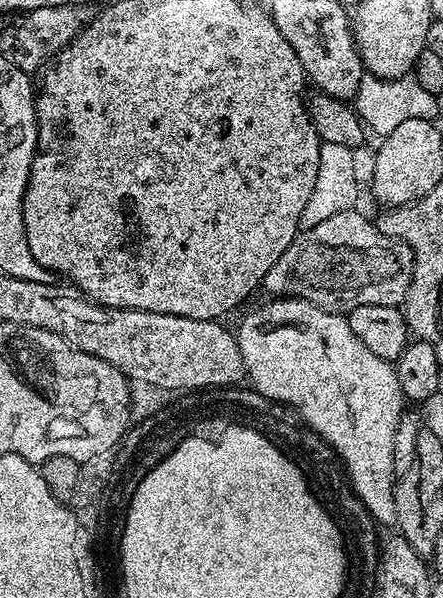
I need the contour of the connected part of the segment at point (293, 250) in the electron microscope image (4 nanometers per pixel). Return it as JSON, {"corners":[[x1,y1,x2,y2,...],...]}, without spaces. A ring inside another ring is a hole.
{"corners":[[355,208,336,212,336,216,328,216,328,220,323,220,321,224,302,230,294,237,292,244,284,248,280,260,268,268,265,289,270,289,274,296,303,298,316,304,316,308,324,308,324,312,343,316,349,316,356,308,368,304,401,307,405,303,414,271,412,248,399,238,384,236,377,224,369,222,360,210]]}

